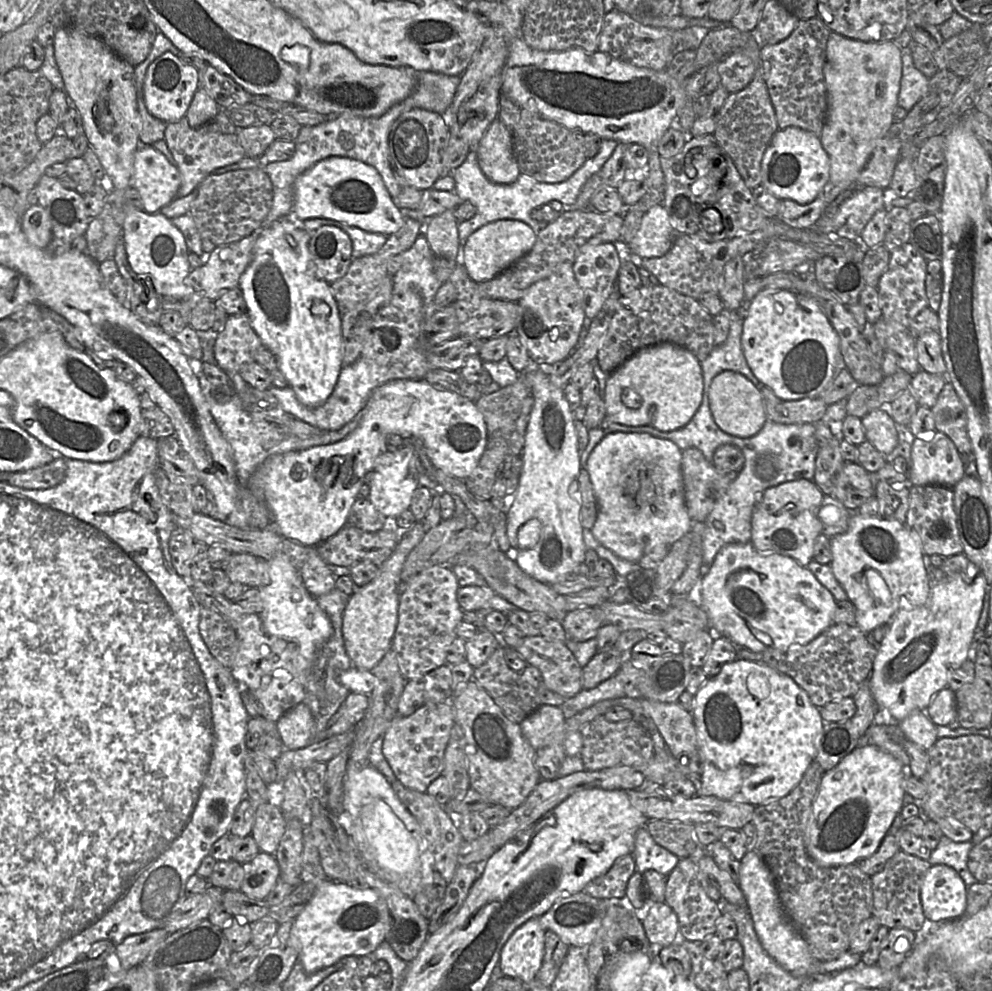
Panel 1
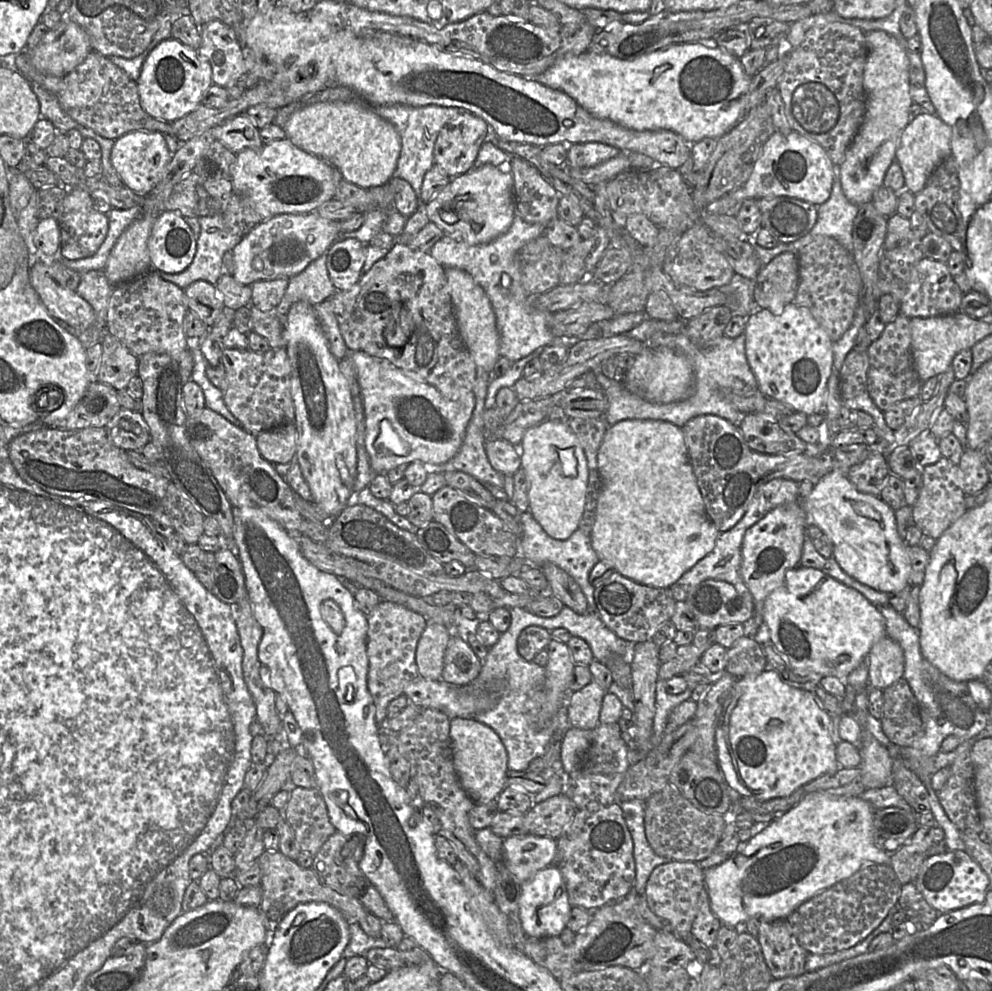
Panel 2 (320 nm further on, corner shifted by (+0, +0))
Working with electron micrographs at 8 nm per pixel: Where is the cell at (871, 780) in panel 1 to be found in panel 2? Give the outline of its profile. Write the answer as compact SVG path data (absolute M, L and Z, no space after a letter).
M823 792L806 794L796 806L750 838L742 851L736 851L723 863L706 870L705 889L713 913L722 925L737 930L744 930L743 924L751 918L786 920L801 904L850 877L864 865L890 865L891 854L875 843L875 811L869 802L859 796L842 797Z

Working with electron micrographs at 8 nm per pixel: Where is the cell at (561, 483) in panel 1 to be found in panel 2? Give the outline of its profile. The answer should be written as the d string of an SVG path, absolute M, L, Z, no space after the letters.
M543 420L524 433L518 449L528 484L528 511L550 537L567 540L578 529L588 485L587 460L578 438L566 424Z

